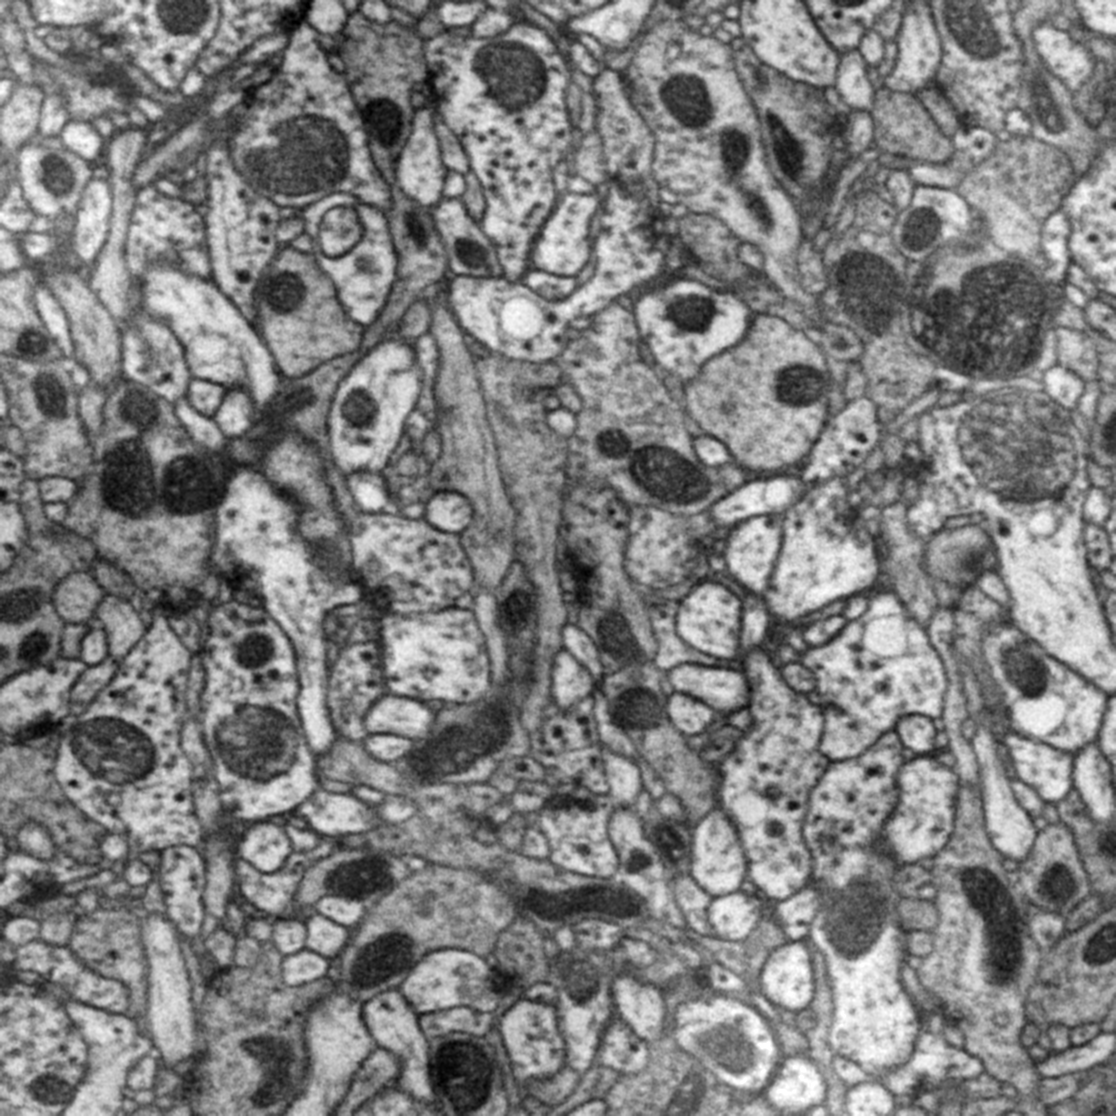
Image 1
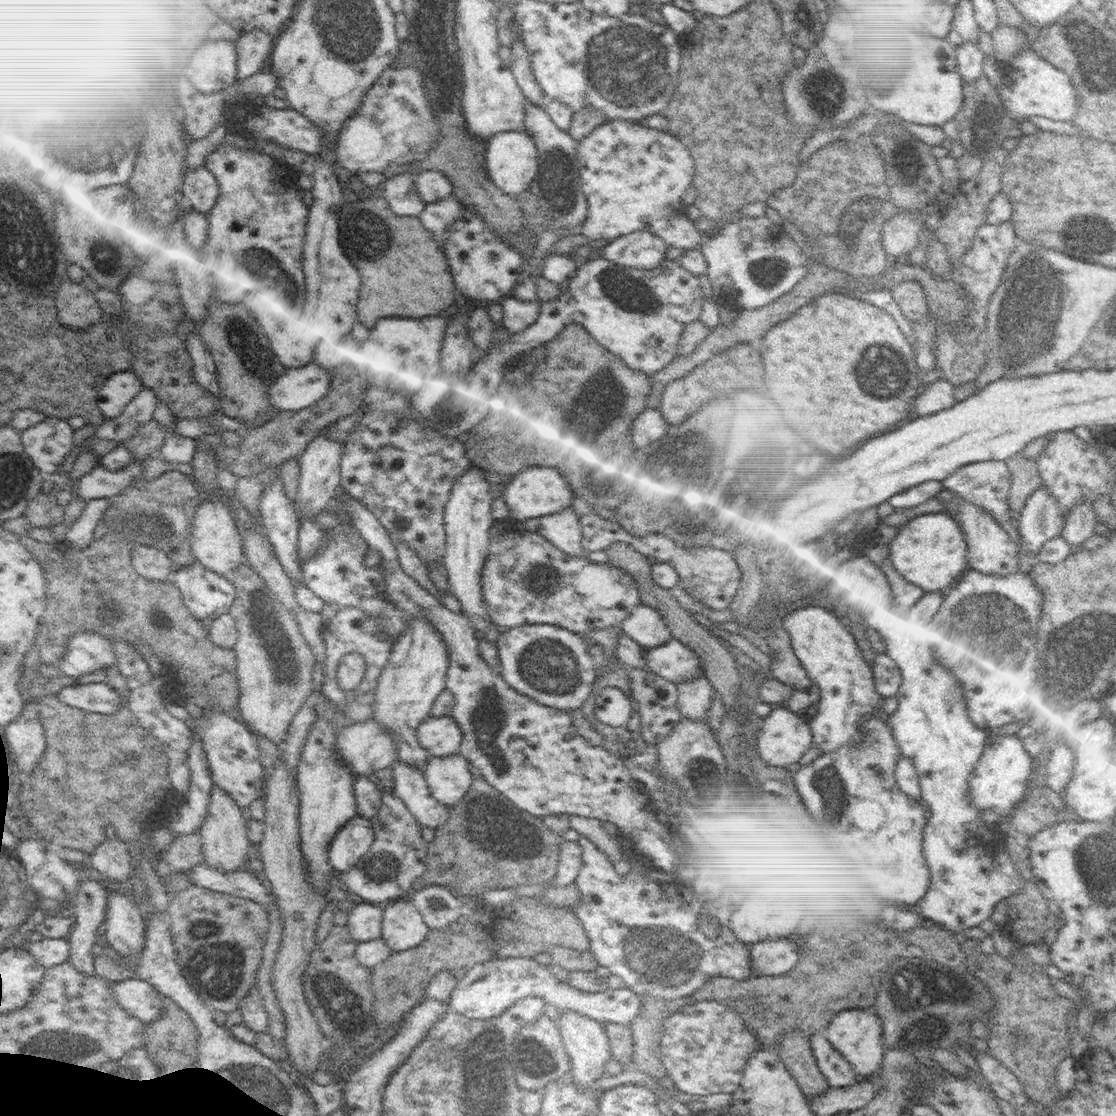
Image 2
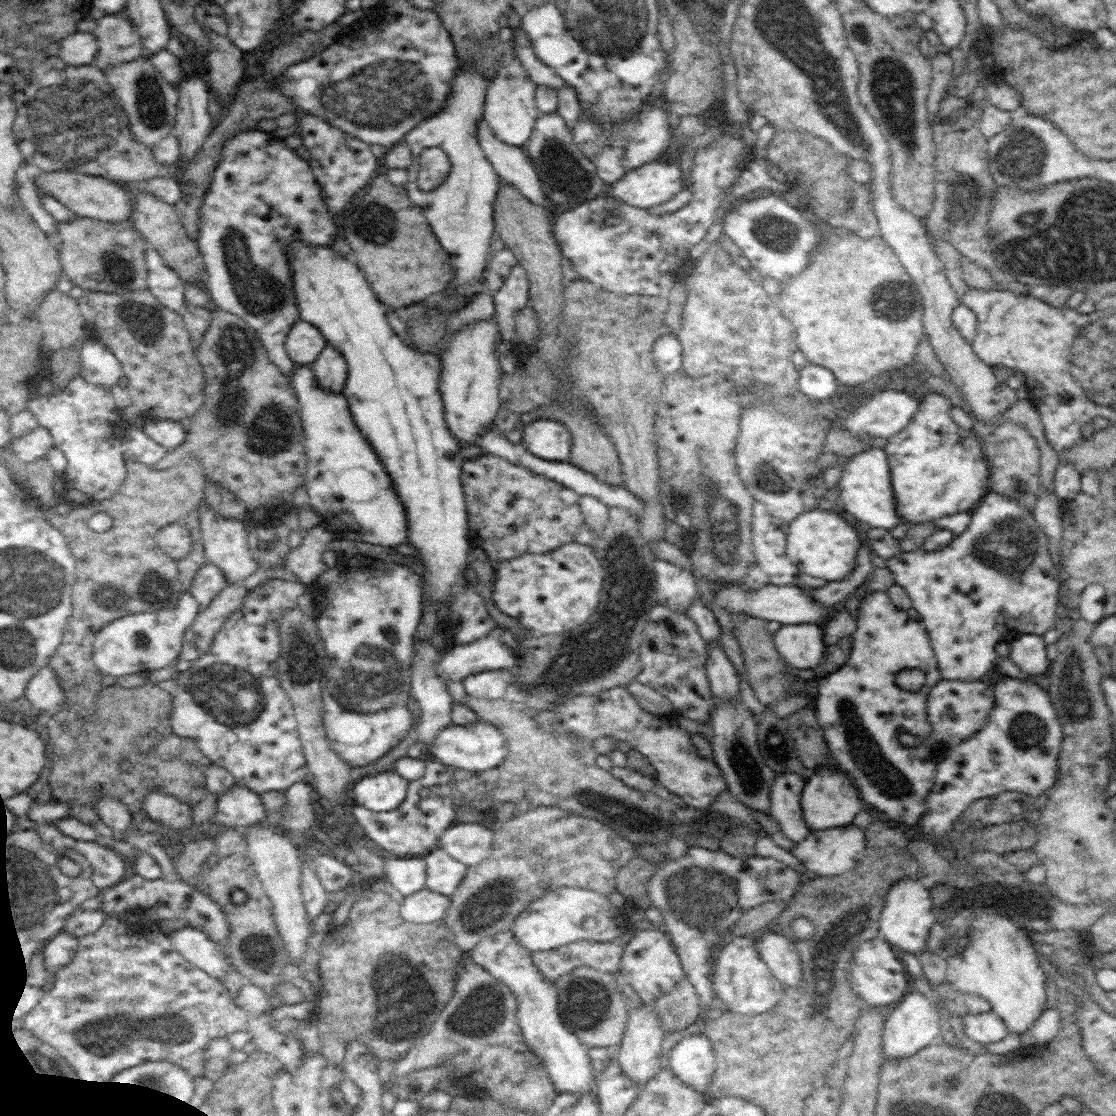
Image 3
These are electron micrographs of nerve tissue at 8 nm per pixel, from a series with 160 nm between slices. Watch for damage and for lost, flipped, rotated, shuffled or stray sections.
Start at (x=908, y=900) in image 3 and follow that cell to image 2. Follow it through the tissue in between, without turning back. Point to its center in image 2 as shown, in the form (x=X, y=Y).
(x=857, y=1035)

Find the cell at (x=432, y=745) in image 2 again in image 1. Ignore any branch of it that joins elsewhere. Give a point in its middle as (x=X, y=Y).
(x=388, y=748)

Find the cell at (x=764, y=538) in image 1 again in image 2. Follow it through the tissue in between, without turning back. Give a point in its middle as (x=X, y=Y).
(x=971, y=872)

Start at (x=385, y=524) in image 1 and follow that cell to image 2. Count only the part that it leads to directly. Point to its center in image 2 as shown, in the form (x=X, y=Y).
(x=526, y=581)

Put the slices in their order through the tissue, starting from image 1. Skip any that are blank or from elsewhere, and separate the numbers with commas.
1, 3, 2

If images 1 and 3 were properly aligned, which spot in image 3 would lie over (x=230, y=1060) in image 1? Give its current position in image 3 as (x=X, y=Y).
(x=349, y=997)

